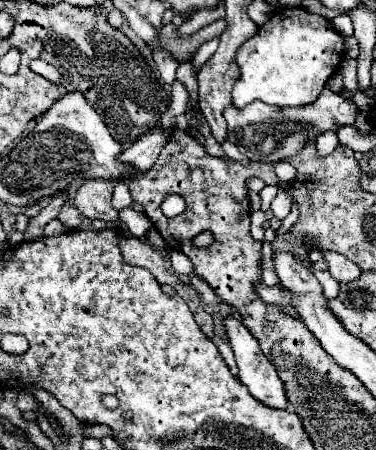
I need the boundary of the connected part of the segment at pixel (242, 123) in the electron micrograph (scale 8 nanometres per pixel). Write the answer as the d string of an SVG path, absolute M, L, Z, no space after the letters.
M328 88L318 96L316 102L304 108L276 108L264 102L252 102L246 108L238 110L232 104L224 110L224 118L228 122L228 140L250 160L260 162L282 162L294 158L308 142L316 140L316 136L324 132L338 132L340 126L354 124L358 116L358 108L352 100L346 100Z

